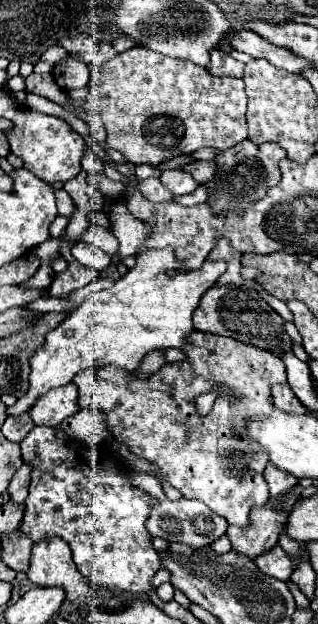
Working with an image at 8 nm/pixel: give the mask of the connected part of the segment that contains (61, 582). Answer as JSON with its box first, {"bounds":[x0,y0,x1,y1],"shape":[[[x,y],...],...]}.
{"bounds":[27,536,99,606],"shape":[[[59,536],[33,542],[31,566],[27,570],[27,576],[37,586],[63,586],[67,592],[67,600],[81,606],[89,598],[99,600],[93,594],[89,580],[83,580],[83,576],[79,576],[75,562],[71,560],[69,544]]]}

